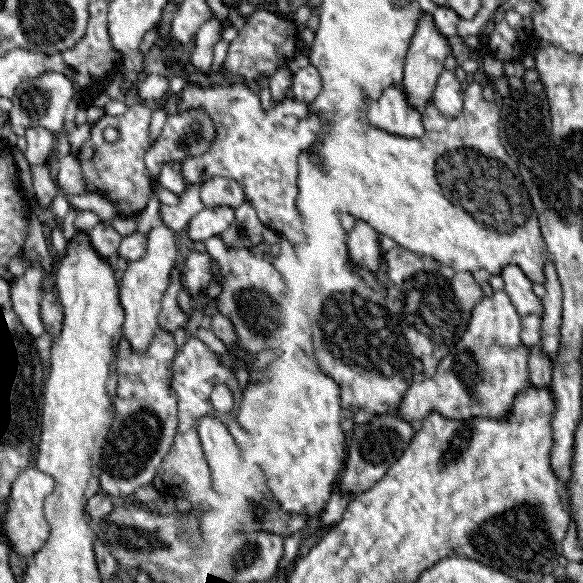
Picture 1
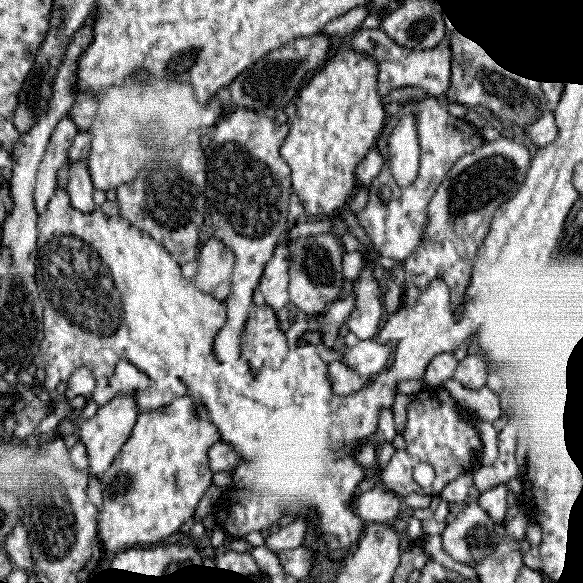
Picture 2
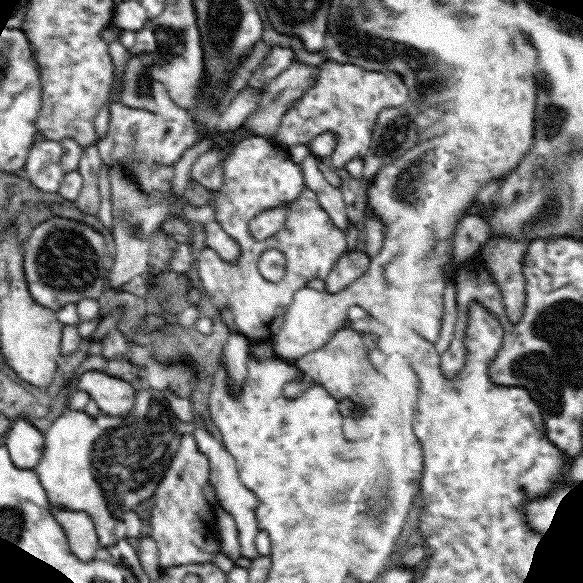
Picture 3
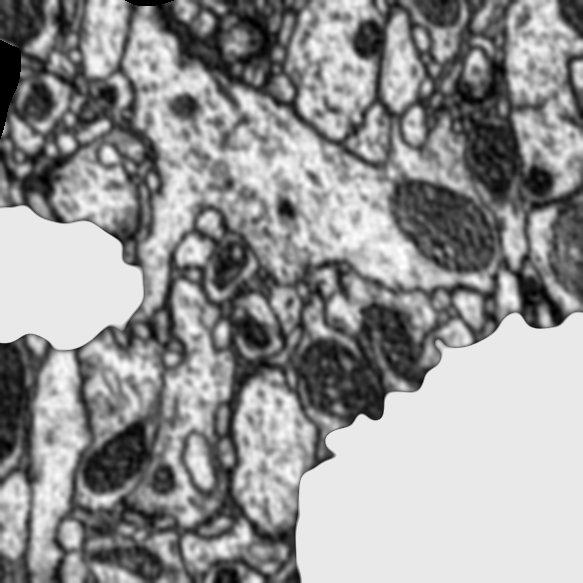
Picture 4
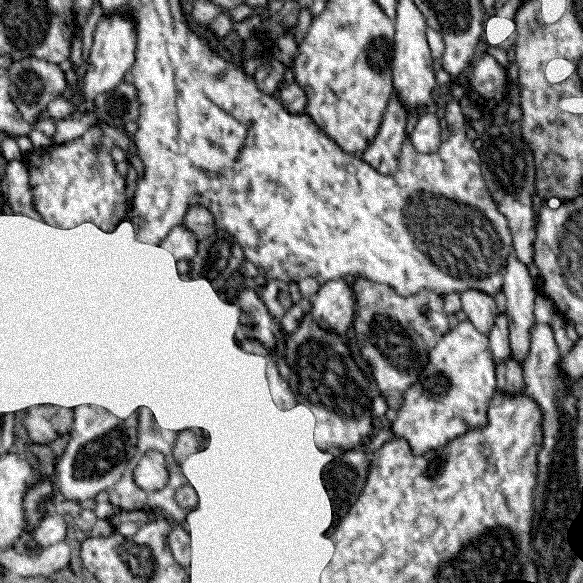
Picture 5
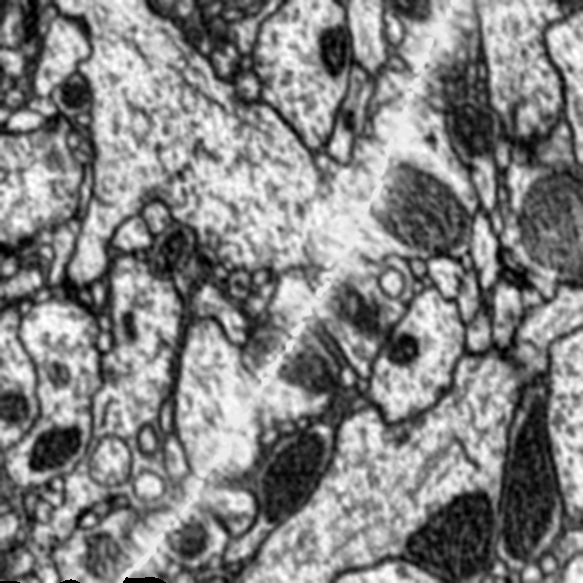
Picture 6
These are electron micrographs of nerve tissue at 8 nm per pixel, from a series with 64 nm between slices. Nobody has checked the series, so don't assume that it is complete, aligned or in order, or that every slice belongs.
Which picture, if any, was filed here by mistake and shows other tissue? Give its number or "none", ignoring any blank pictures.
3

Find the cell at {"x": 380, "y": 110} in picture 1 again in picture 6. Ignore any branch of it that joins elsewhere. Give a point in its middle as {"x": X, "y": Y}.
{"x": 349, "y": 127}

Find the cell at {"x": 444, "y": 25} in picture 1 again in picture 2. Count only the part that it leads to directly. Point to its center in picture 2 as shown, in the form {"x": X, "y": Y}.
{"x": 79, "y": 459}

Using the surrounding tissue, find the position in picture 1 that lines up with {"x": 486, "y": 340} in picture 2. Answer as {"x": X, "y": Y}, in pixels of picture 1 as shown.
{"x": 99, "y": 284}

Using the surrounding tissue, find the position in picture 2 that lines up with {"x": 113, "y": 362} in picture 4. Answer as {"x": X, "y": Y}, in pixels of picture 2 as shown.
{"x": 455, "y": 279}

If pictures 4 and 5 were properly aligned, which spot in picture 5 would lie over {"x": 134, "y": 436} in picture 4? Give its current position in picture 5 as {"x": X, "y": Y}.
{"x": 122, "y": 427}

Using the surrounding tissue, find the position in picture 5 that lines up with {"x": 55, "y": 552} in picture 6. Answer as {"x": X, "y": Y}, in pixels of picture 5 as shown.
{"x": 95, "y": 562}

